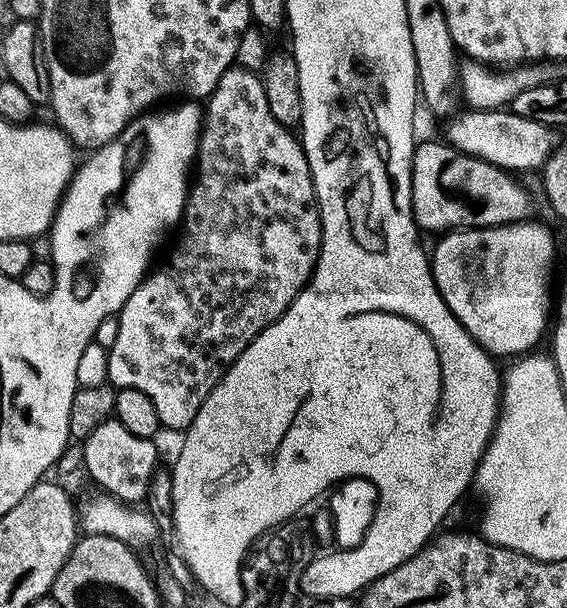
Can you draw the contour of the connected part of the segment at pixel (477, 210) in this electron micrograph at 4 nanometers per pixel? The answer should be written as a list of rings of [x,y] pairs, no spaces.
[[[421,140],[412,159],[412,210],[419,230],[446,233],[470,227],[500,227],[525,222],[531,216],[532,201],[511,174],[438,141]]]

